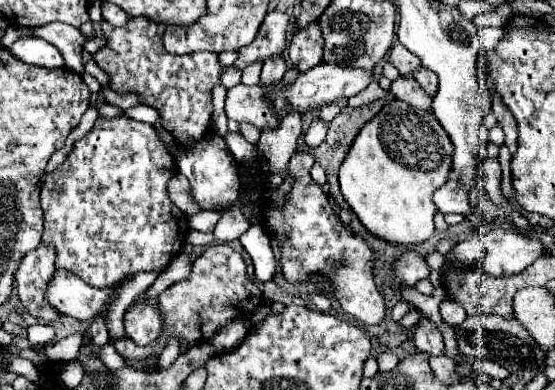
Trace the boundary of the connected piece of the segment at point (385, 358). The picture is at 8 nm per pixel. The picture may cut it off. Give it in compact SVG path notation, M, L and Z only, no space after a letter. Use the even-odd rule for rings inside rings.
M383 352L377 356L377 362L379 362L379 372L389 372L397 366L399 358L393 352Z

